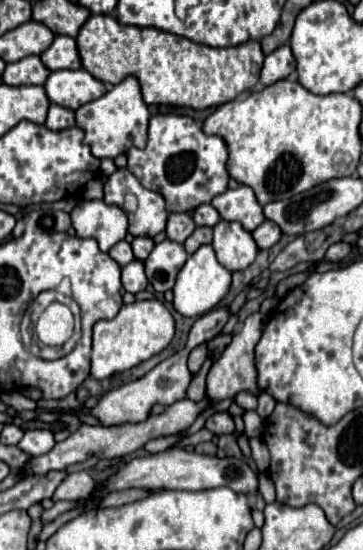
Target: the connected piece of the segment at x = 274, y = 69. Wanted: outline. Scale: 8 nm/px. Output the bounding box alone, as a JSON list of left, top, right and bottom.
[260,45,296,85]

